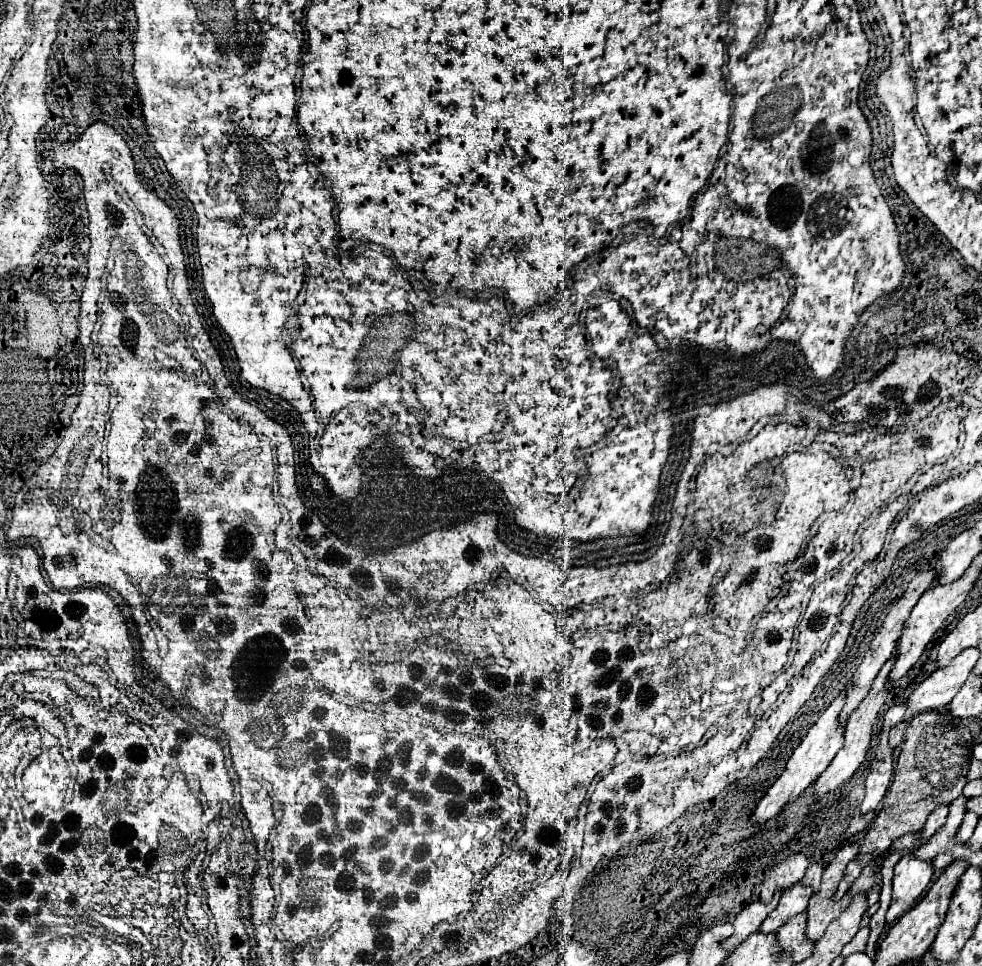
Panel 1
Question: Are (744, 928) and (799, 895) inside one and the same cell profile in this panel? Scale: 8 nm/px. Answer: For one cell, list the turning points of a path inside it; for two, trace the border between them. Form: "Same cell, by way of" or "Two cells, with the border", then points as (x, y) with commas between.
Two cells, with the border (758, 932), (761, 923), (765, 921), (767, 915), (769, 915), (769, 913), (771, 913), (771, 911), (773, 911), (775, 907), (777, 907), (781, 893)

